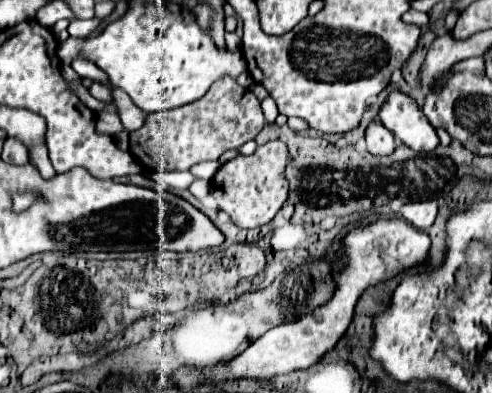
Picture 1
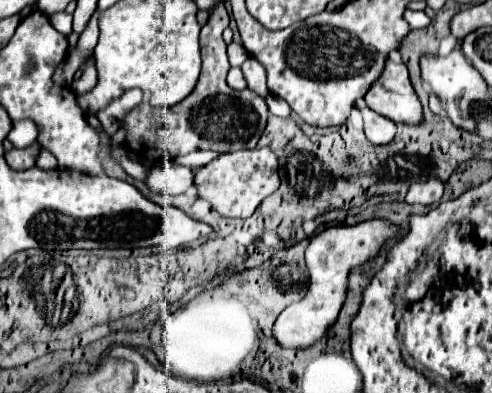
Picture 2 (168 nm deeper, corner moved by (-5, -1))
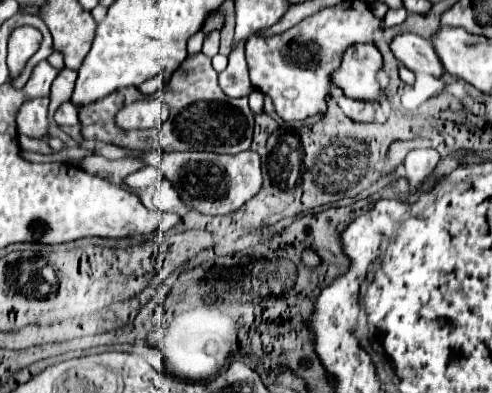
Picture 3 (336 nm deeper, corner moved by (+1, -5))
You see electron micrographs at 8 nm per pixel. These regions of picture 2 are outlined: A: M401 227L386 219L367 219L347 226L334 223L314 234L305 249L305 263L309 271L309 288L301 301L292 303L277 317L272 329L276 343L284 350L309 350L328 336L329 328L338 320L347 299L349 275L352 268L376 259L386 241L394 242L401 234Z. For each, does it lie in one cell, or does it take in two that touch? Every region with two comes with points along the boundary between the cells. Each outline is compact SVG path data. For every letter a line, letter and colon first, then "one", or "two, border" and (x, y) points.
A: one

